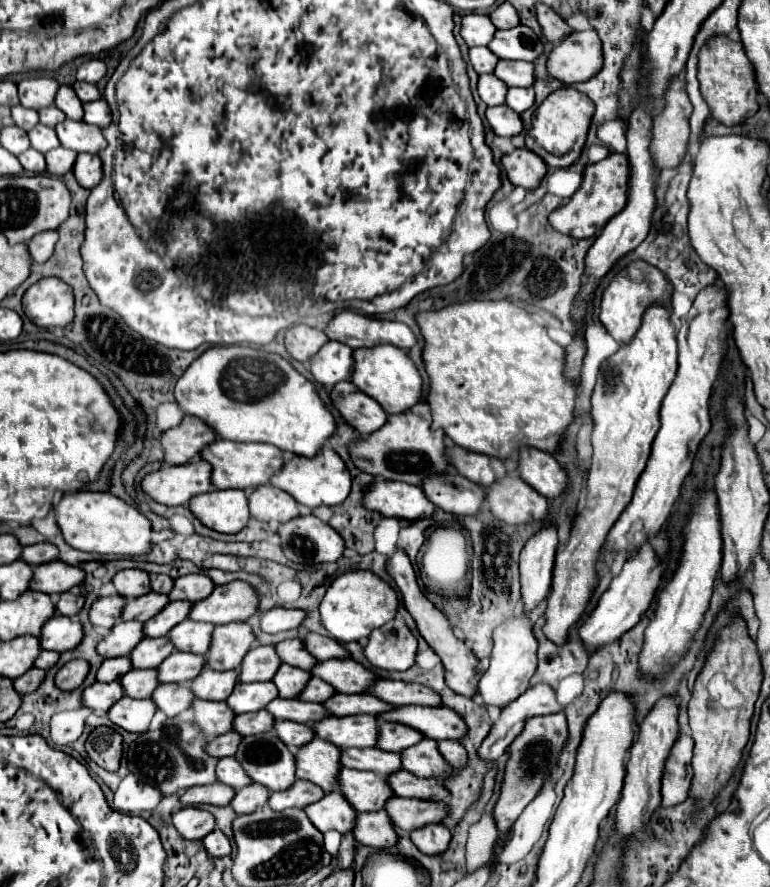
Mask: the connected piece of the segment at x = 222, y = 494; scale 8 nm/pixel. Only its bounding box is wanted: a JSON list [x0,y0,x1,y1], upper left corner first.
[190,489,250,533]

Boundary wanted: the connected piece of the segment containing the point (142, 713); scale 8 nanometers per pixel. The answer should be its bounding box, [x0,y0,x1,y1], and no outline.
[108,697,156,733]

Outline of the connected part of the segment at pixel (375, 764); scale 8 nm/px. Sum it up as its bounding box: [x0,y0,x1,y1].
[340,747,402,777]

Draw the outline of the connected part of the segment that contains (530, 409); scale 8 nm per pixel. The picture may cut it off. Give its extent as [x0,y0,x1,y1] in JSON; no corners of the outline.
[418,301,578,459]

